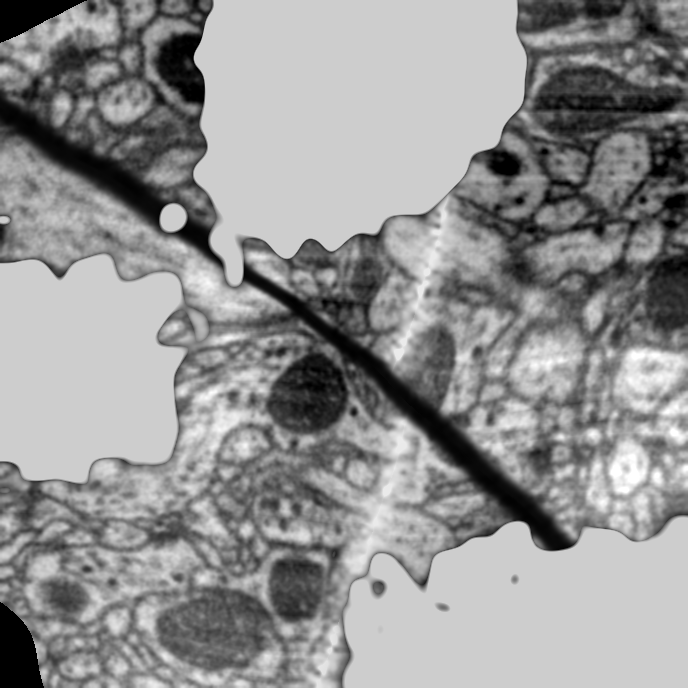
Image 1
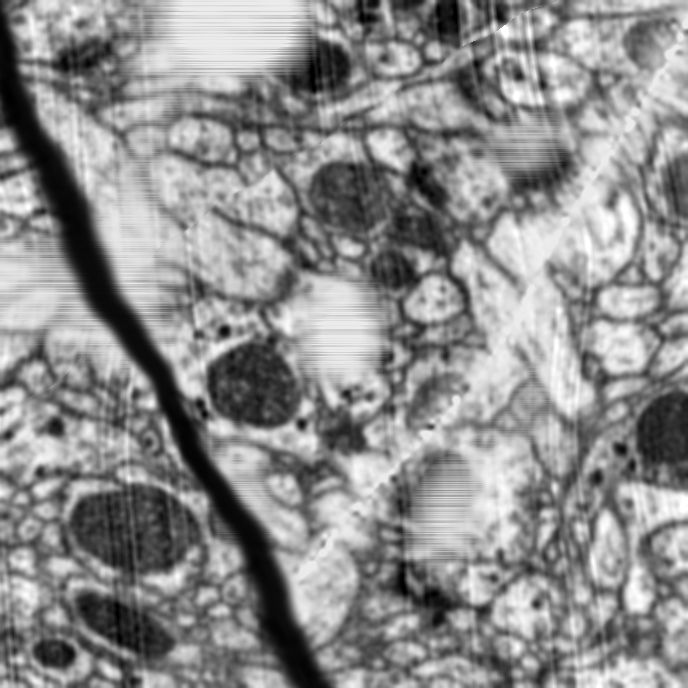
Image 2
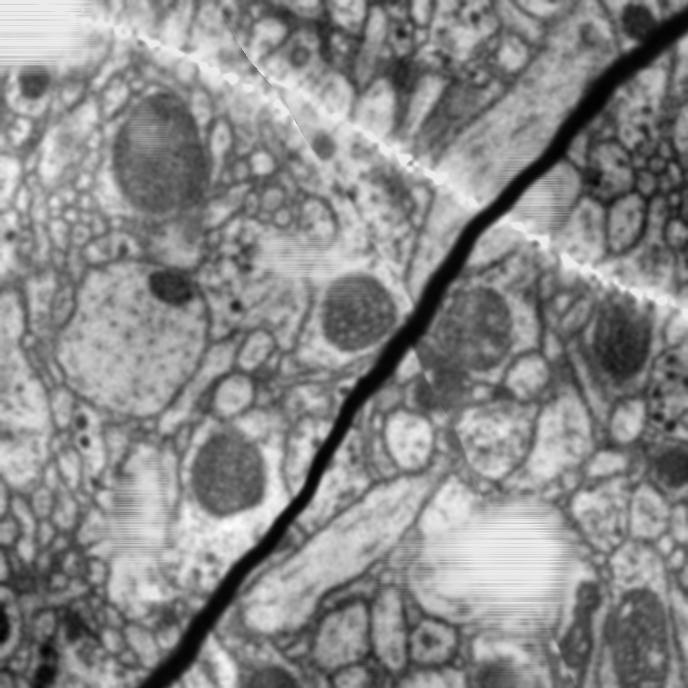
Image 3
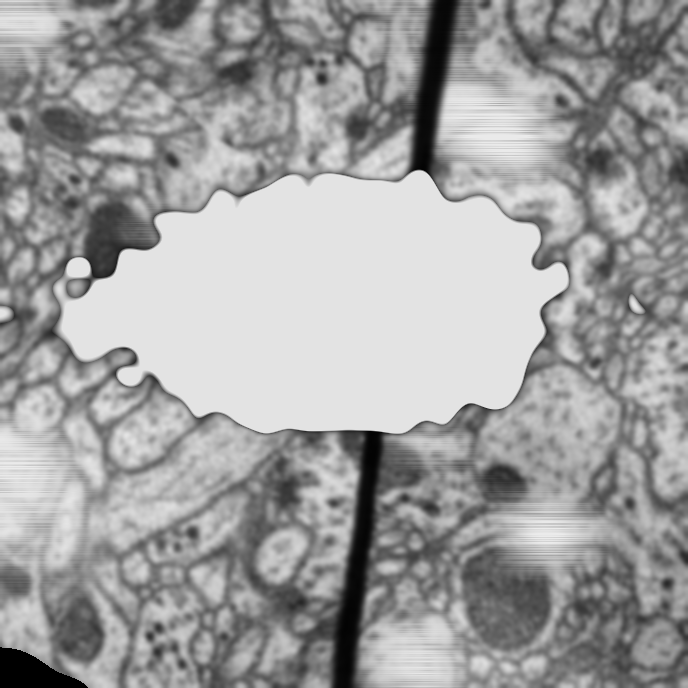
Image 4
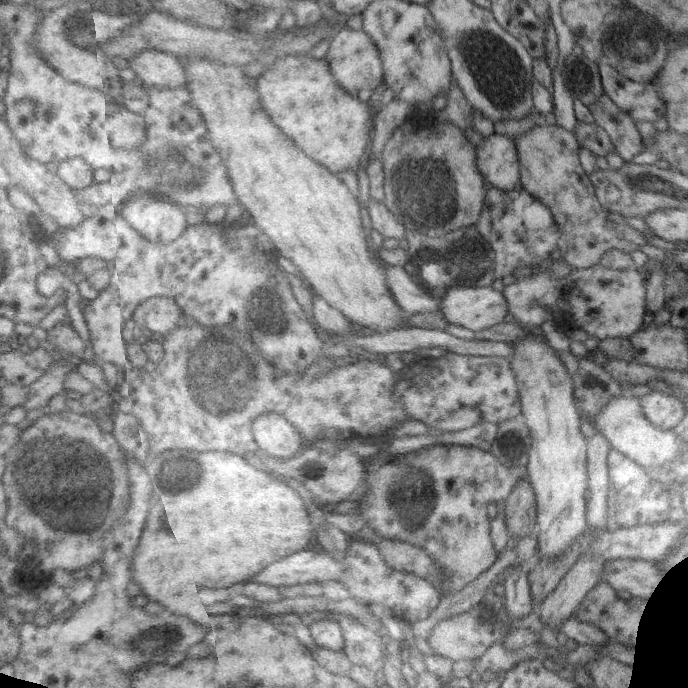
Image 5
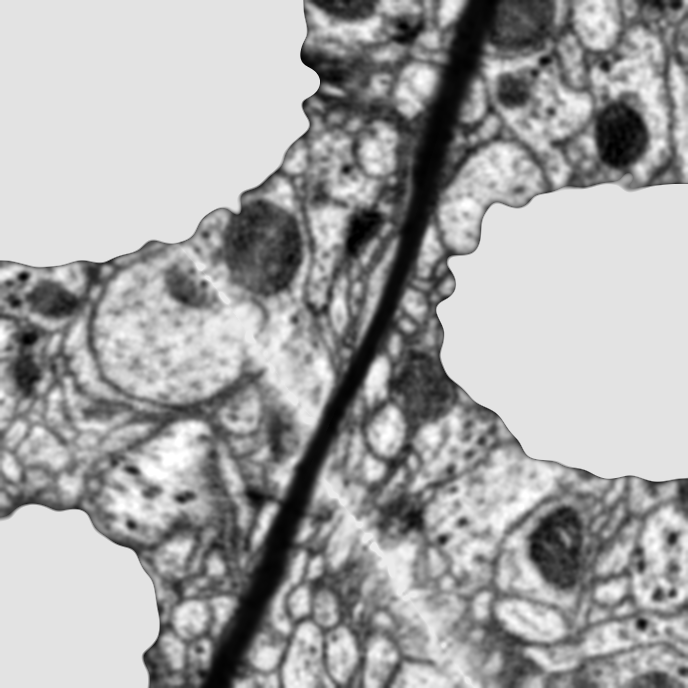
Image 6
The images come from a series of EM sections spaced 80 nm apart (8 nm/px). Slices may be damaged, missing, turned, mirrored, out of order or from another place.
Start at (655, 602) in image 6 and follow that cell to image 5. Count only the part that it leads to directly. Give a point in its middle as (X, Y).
(637, 101)

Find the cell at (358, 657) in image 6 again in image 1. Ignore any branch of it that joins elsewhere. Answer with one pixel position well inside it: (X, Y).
(646, 239)

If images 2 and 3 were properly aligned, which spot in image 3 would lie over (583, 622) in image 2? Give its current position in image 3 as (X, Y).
(138, 634)

